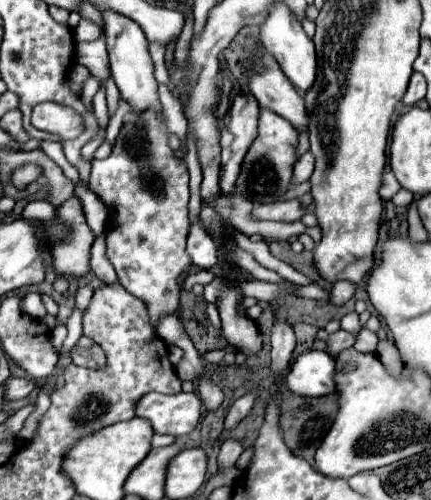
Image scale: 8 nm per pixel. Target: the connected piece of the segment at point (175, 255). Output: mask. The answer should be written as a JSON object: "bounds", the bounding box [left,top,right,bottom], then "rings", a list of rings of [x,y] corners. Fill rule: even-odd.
{"bounds":[89,109,189,327],"rings":[[[145,109],[131,111],[125,117],[125,123],[113,143],[113,153],[107,159],[91,161],[91,177],[89,189],[99,195],[109,211],[109,225],[105,233],[107,243],[107,259],[115,267],[119,283],[135,297],[139,297],[147,311],[153,327],[159,321],[175,313],[179,307],[179,277],[189,269],[189,257],[185,253],[185,235],[189,233],[189,173],[183,159],[175,157],[175,151],[169,145],[169,129],[165,123],[165,115],[161,109]]]}

